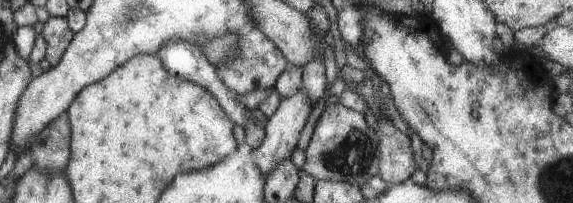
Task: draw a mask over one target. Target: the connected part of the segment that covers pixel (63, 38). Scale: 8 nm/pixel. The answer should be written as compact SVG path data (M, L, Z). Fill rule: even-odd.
M49 17L41 34L48 44L45 58L52 67L56 66L64 56L68 44L74 38L74 33L68 26L68 20L66 17Z

